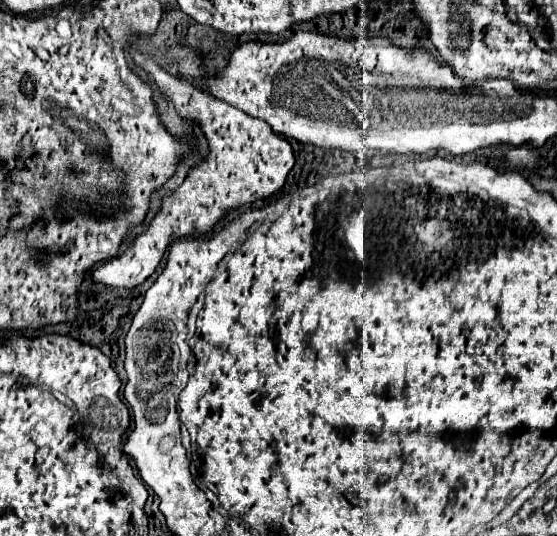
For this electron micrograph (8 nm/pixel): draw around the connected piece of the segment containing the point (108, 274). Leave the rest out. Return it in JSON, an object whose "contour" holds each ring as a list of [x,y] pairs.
{"contour":[[[137,47],[131,49],[131,57],[135,63],[139,63],[145,71],[153,75],[155,83],[169,95],[171,103],[175,105],[181,117],[193,119],[201,125],[209,141],[209,155],[201,165],[197,165],[193,171],[187,173],[187,179],[171,197],[163,199],[161,211],[155,215],[149,229],[141,233],[127,251],[109,259],[107,263],[103,263],[93,271],[95,281],[105,283],[107,287],[127,287],[127,289],[143,283],[149,275],[155,273],[165,255],[165,249],[175,239],[191,239],[197,235],[207,235],[227,211],[269,197],[275,191],[279,191],[285,183],[287,173],[295,164],[294,151],[289,141],[275,135],[265,121],[253,119],[241,109],[235,109],[233,105],[215,99],[209,93],[197,91],[195,87],[171,77],[169,73],[161,71],[161,67],[153,59],[143,57],[137,51]]]}

